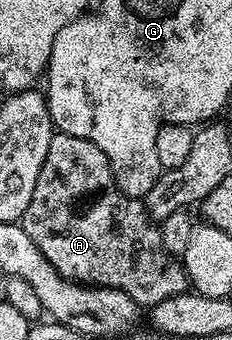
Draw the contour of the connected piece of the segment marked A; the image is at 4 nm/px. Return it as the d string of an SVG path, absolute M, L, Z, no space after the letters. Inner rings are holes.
M53 133L50 149L46 151L46 160L42 164L42 172L38 172L38 184L34 184L34 196L30 200L30 208L26 208L22 225L26 236L30 236L30 240L34 240L38 252L42 252L42 256L46 260L50 260L50 264L56 269L57 273L69 282L81 282L86 286L105 286L106 288L121 290L126 292L126 296L130 296L130 300L134 300L137 307L140 308L150 308L154 304L158 304L158 300L170 300L170 296L178 296L189 289L188 273L173 255L166 252L160 235L160 227L148 215L148 209L144 206L143 201L139 198L128 198L121 192L115 176L112 175L110 160L106 156L106 152L102 152L102 148L98 148L98 144L94 144L90 140L82 140L82 136Z

